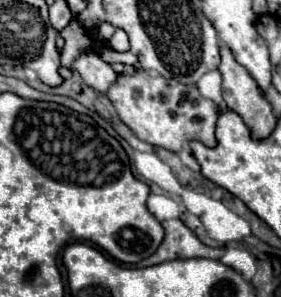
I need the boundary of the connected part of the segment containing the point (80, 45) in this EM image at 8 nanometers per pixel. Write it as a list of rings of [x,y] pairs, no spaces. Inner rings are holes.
[[[73,19],[73,21],[61,31],[61,35],[63,35],[63,39],[65,39],[65,49],[63,49],[63,53],[61,53],[61,63],[63,63],[63,67],[67,67],[67,69],[73,67],[73,61],[77,59],[77,55],[95,51],[93,39],[85,33],[85,29],[81,29],[81,25],[77,23],[77,19]]]

